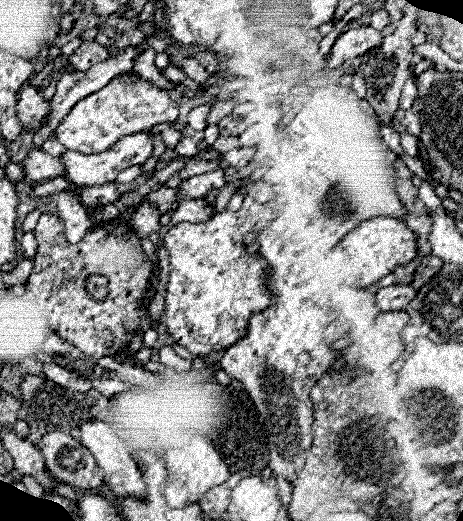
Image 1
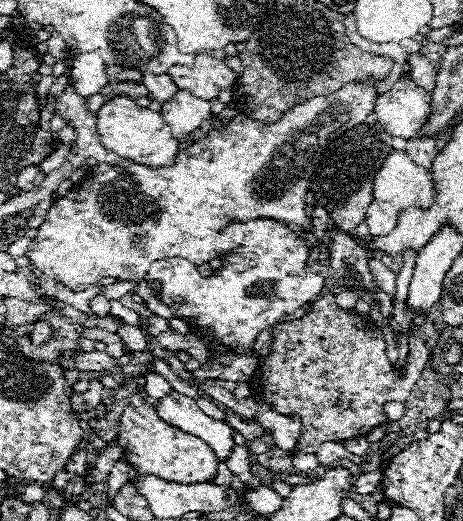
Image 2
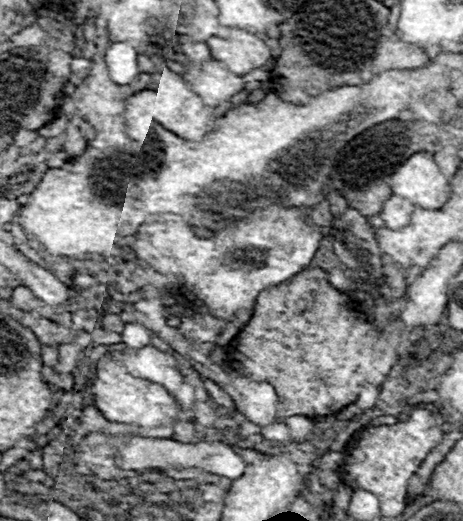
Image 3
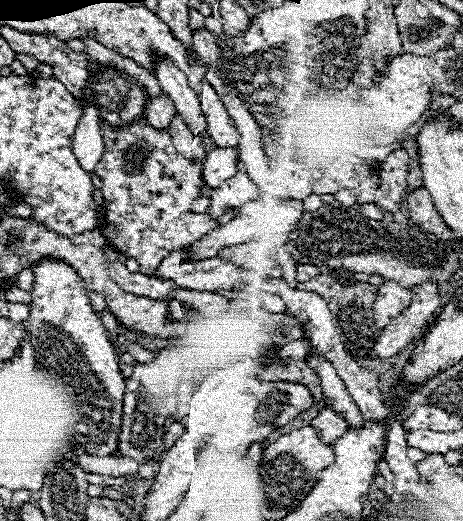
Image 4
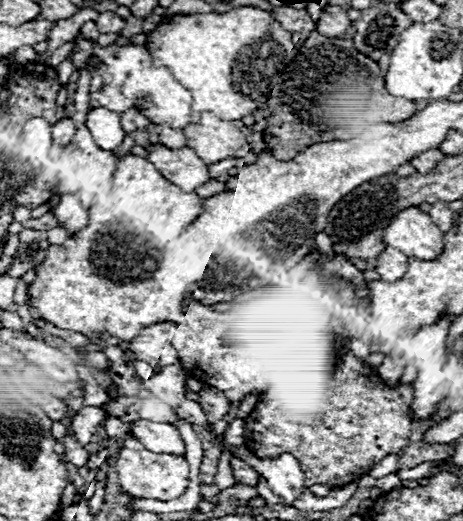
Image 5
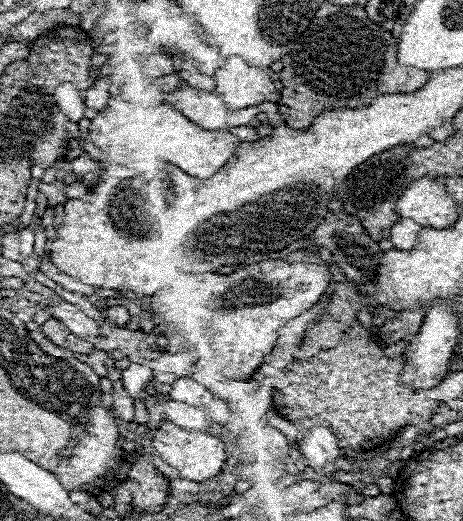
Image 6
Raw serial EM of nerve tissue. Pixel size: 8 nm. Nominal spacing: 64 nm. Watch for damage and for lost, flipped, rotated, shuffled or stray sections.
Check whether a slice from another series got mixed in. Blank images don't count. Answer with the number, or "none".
4

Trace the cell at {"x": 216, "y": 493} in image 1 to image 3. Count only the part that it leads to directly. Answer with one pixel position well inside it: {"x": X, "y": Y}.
{"x": 448, "y": 162}

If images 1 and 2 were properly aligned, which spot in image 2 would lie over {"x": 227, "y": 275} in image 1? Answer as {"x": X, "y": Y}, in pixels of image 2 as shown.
{"x": 245, "y": 268}

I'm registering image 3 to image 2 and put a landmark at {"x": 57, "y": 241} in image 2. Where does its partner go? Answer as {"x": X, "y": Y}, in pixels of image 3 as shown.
{"x": 47, "y": 210}

